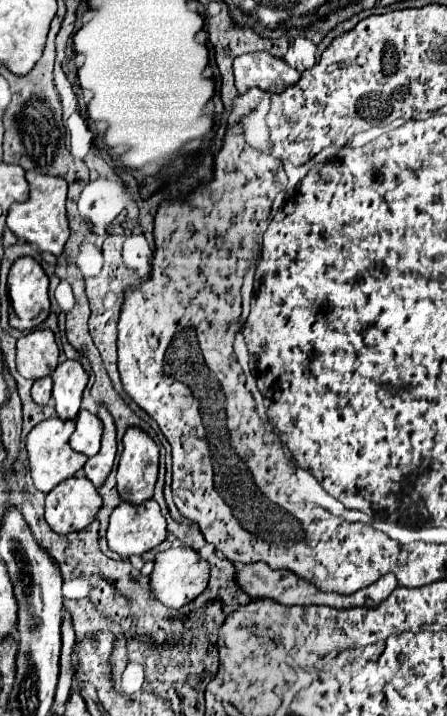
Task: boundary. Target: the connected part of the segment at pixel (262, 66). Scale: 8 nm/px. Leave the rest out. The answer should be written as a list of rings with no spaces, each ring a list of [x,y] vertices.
[[[245,53],[235,59],[233,71],[239,93],[247,93],[251,87],[259,87],[267,93],[279,93],[301,77],[297,69],[271,53]]]

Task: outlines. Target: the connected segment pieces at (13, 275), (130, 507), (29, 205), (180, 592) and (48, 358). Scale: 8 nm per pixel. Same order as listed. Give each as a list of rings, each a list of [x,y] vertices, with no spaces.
[[[21,257],[9,271],[11,313],[9,323],[15,329],[35,329],[49,315],[49,279],[33,257]]]
[[[149,499],[141,505],[121,501],[121,505],[117,505],[115,511],[111,513],[111,523],[107,529],[107,541],[109,541],[109,547],[113,551],[117,551],[121,557],[143,555],[145,551],[159,545],[165,537],[167,537],[167,521],[161,515],[159,503],[155,499]]]
[[[27,171],[27,181],[31,187],[31,197],[25,203],[13,203],[7,217],[7,227],[21,239],[33,243],[43,253],[53,253],[59,257],[65,251],[65,243],[69,239],[69,223],[67,223],[67,181],[63,177],[43,175],[37,171]]]
[[[177,547],[157,553],[155,569],[149,577],[153,597],[171,609],[181,609],[183,605],[191,603],[207,587],[207,581],[209,581],[209,563],[201,559],[197,551],[191,547]]]
[[[35,329],[17,341],[17,371],[27,379],[51,375],[59,365],[59,347],[51,329]]]

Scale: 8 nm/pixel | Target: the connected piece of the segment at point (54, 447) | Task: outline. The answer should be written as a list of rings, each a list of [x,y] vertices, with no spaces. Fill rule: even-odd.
[[[59,417],[45,419],[29,431],[29,435],[25,439],[25,447],[27,447],[27,455],[29,455],[31,477],[39,491],[49,493],[55,485],[73,477],[85,465],[87,455],[81,455],[69,447],[69,437],[73,431],[75,431],[75,421],[63,421]]]

